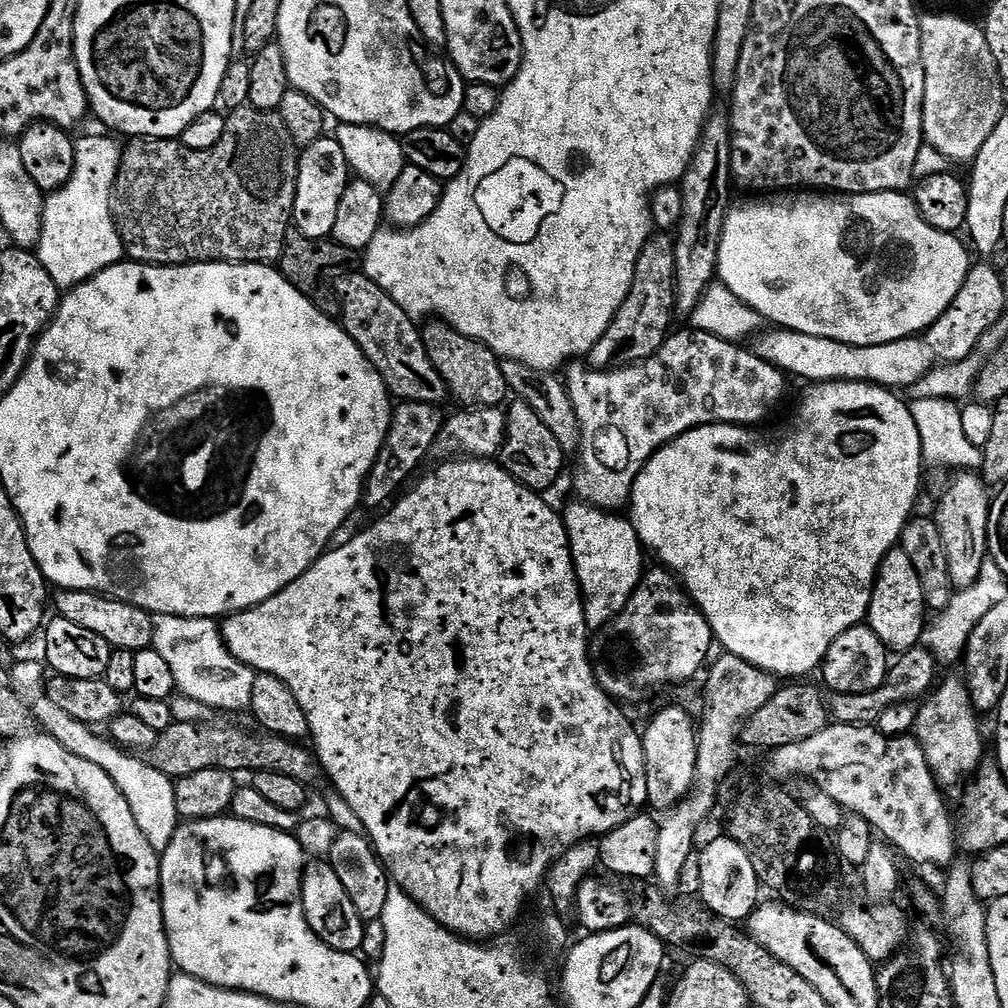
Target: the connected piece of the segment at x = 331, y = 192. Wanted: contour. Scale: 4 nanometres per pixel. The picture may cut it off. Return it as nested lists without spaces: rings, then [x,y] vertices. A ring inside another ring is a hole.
[[[325,134],[320,139],[315,140],[310,147],[300,152],[300,169],[296,179],[296,197],[292,207],[292,219],[295,231],[300,232],[313,242],[328,240],[334,230],[334,218],[338,218],[338,202],[342,202],[342,194],[350,182],[348,176],[348,156],[344,153],[344,148],[336,140],[331,140],[331,135]]]

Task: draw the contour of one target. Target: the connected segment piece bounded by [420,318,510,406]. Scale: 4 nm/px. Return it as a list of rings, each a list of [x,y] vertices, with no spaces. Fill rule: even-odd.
[[[432,318],[432,321],[430,321],[428,325],[423,325],[423,327],[420,328],[420,337],[426,346],[426,354],[430,358],[430,362],[434,362],[438,374],[446,382],[449,393],[451,393],[453,397],[457,396],[462,402],[461,405],[500,406],[509,399],[508,383],[500,369],[500,360],[491,348],[487,348],[486,345],[480,343],[480,341],[472,340],[466,334],[454,330],[444,320],[439,318]]]

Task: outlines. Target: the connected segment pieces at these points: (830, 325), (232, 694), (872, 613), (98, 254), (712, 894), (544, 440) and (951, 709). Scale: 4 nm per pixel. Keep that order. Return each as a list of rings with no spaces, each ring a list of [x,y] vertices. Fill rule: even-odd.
[[[781,190],[763,198],[748,198],[745,204],[729,210],[728,217],[724,220],[724,229],[720,232],[720,245],[715,245],[714,248],[714,263],[722,283],[743,304],[750,305],[765,321],[773,320],[773,325],[789,328],[791,332],[830,338],[834,342],[842,342],[850,346],[878,346],[886,342],[904,340],[907,336],[918,336],[931,324],[938,322],[938,318],[942,318],[948,311],[958,290],[962,290],[970,267],[969,249],[963,239],[959,240],[960,238],[959,235],[943,232],[927,224],[918,210],[915,199],[903,191],[833,194],[827,190]]]
[[[156,616],[152,621],[154,638],[152,648],[166,660],[174,676],[176,688],[192,700],[205,704],[208,708],[221,708],[224,712],[240,712],[251,709],[250,694],[254,690],[254,678],[257,673],[243,664],[240,659],[224,643],[221,625],[215,619],[199,616],[186,618],[185,616]]]
[[[900,547],[891,548],[880,563],[876,574],[876,585],[872,587],[872,601],[866,617],[867,627],[889,650],[907,650],[921,643],[920,635],[926,632],[926,609],[922,598],[922,586],[910,558]],[[925,616],[925,620],[924,620]]]
[[[84,136],[75,141],[76,165],[71,178],[44,201],[39,243],[34,252],[58,286],[78,285],[125,259],[124,244],[112,221],[112,187],[120,169],[122,148],[108,136]]]
[[[727,838],[712,840],[705,846],[704,852],[699,853],[700,857],[700,895],[699,899],[704,901],[705,906],[716,916],[723,920],[733,922],[747,921],[756,909],[756,905],[761,903],[762,885],[759,878],[754,874],[754,866],[738,846],[738,842]]]
[[[513,399],[507,405],[506,415],[508,425],[504,435],[504,447],[500,449],[498,457],[499,463],[527,488],[541,494],[547,493],[547,488],[555,486],[556,479],[564,468],[565,448],[558,442],[558,438],[554,438],[554,434],[550,434],[550,426],[546,426],[546,422],[542,422],[542,418],[534,414],[534,410],[525,400]]]
[[[957,676],[949,680],[941,679],[935,691],[921,703],[925,704],[916,716],[914,729],[914,735],[920,741],[920,749],[928,759],[928,767],[941,785],[956,784],[963,776],[971,777],[986,756],[984,736],[980,733],[981,717],[972,704],[972,693],[968,691],[967,683]]]

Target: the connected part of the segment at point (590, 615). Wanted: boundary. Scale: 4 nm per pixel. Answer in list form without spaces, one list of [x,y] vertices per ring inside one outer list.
[[[575,502],[563,509],[562,519],[576,567],[580,591],[584,594],[584,620],[589,629],[599,630],[612,623],[628,599],[640,585],[640,578],[646,571],[645,549],[640,543],[631,519],[620,517],[593,504]]]

